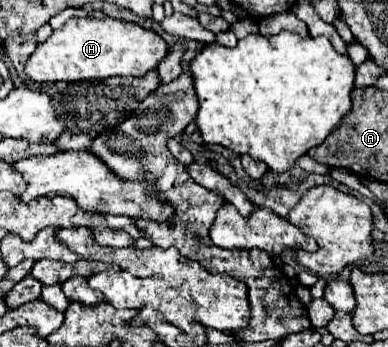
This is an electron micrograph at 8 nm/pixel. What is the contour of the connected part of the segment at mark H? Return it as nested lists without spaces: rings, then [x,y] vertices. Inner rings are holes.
[[[71,18],[61,30],[37,46],[27,58],[25,74],[35,82],[77,82],[77,80],[101,80],[109,76],[143,76],[153,70],[167,54],[165,40],[135,22],[123,22],[115,18]]]

